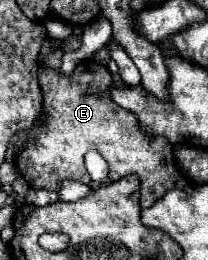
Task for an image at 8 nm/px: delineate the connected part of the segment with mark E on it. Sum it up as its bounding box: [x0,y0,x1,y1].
[16,60,190,208]

